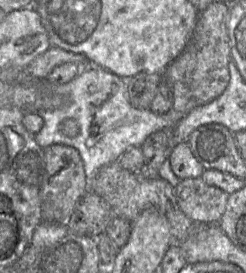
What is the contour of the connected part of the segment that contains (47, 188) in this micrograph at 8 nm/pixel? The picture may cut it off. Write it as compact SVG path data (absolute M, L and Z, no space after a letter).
M54 144L43 149L45 174L40 188L41 222L67 224L80 198L89 190L89 180L80 154L74 147Z

